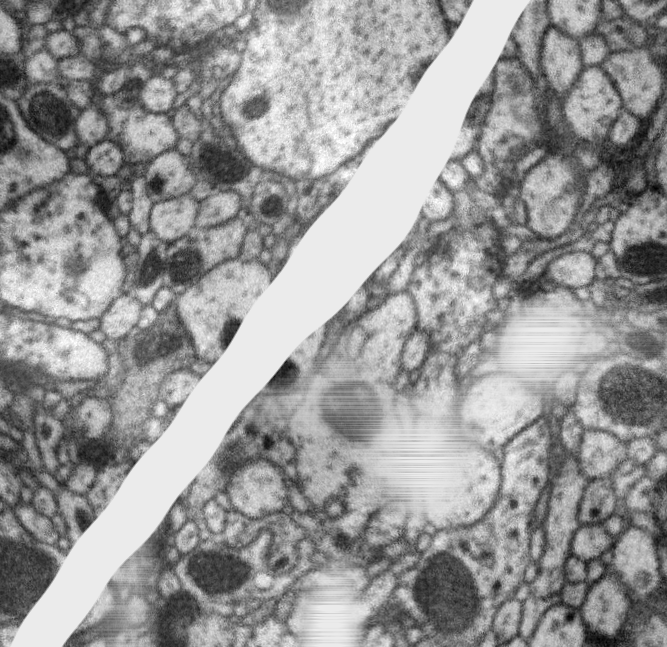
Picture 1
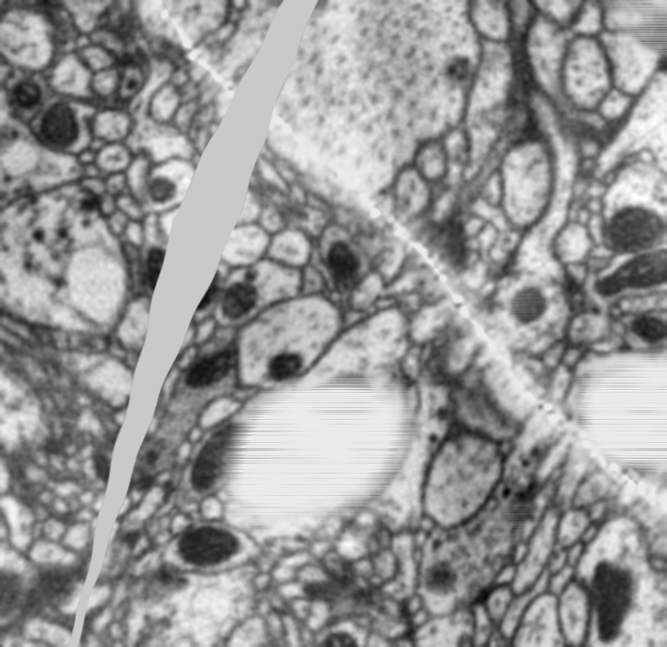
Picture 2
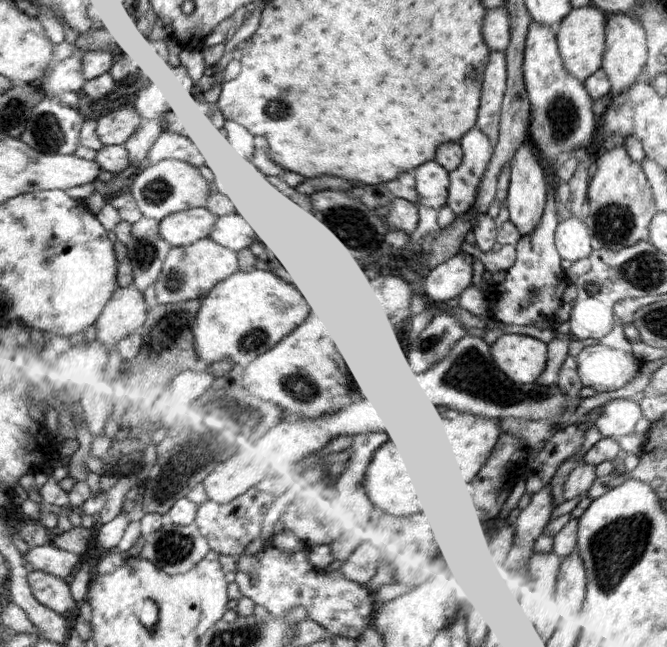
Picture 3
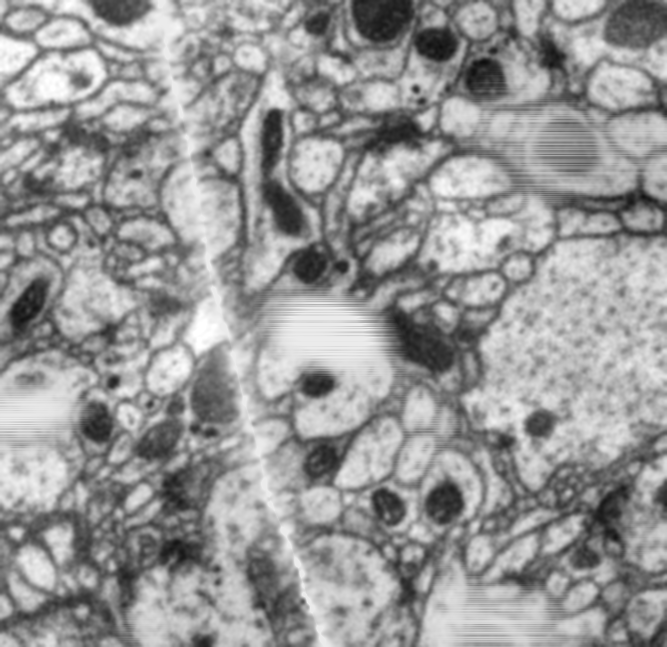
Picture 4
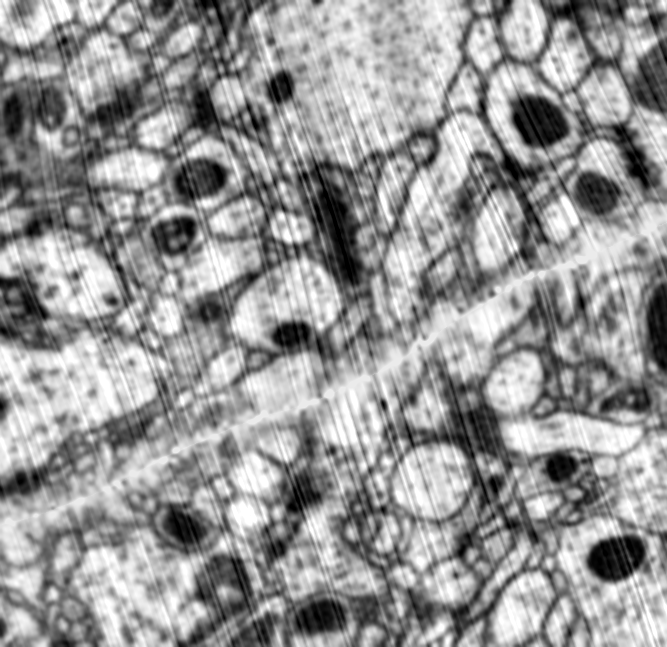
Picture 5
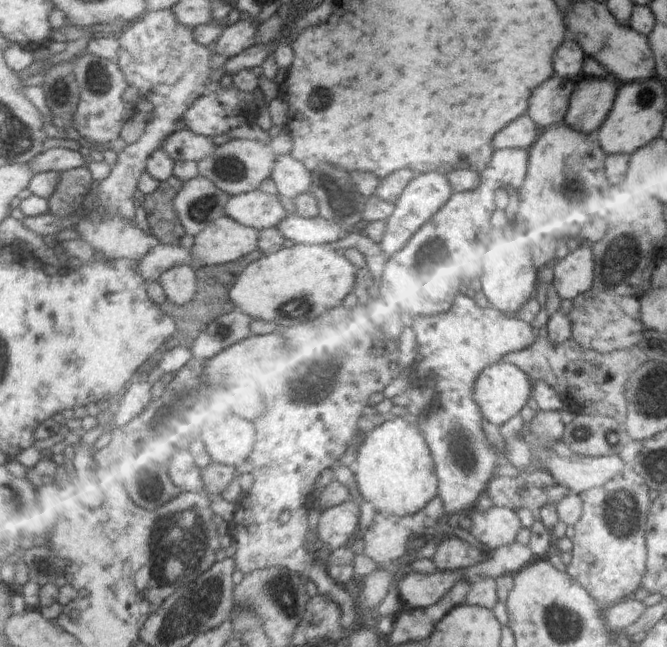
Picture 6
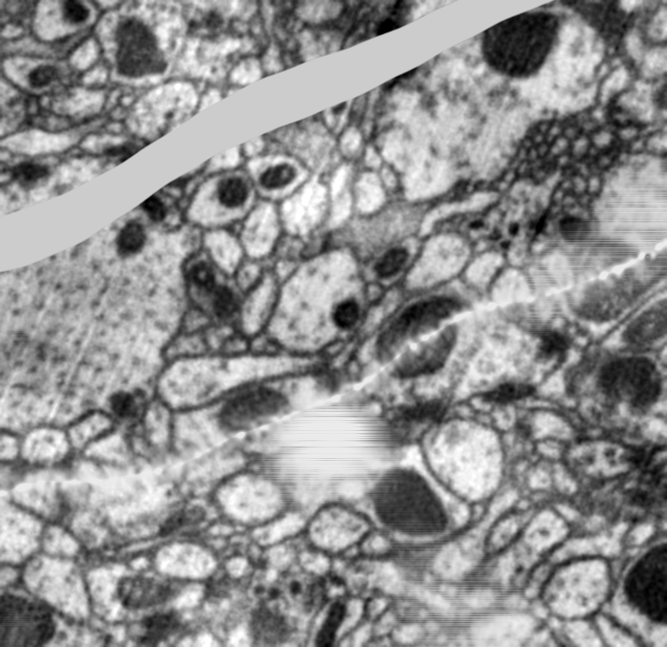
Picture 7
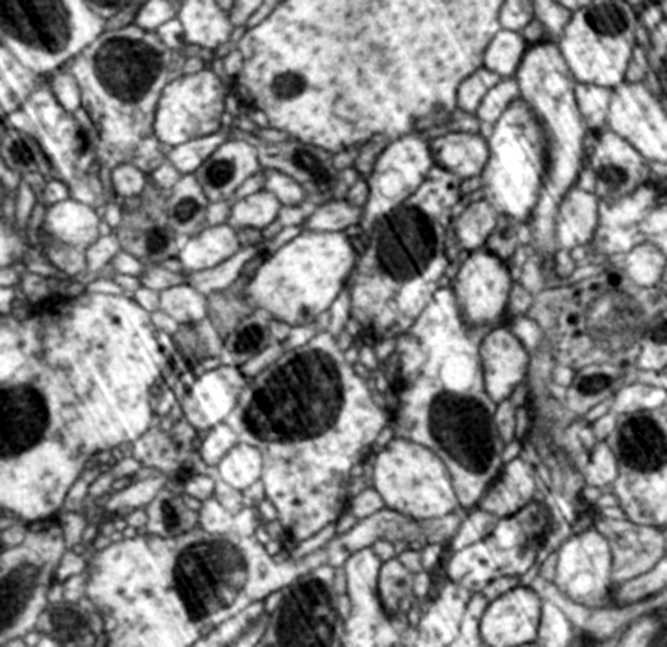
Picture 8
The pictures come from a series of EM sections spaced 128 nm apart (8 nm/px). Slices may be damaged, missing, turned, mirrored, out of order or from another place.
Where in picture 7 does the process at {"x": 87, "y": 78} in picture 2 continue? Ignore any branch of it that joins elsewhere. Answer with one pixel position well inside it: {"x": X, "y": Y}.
{"x": 62, "y": 14}

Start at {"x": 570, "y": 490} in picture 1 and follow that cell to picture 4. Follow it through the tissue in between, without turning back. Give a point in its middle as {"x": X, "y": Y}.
{"x": 139, "y": 92}

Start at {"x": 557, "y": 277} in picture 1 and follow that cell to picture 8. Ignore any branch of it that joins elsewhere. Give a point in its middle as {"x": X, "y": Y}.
{"x": 577, "y": 222}

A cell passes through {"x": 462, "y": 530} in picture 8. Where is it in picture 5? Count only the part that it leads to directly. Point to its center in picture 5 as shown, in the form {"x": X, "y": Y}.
{"x": 495, "y": 547}

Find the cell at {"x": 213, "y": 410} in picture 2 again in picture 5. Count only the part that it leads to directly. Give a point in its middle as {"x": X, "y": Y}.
{"x": 226, "y": 369}

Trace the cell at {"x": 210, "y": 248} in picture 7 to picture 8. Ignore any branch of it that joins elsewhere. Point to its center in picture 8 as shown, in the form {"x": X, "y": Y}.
{"x": 288, "y": 192}

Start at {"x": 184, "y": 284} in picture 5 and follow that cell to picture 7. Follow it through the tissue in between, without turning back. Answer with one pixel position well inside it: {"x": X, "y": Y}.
{"x": 303, "y": 214}

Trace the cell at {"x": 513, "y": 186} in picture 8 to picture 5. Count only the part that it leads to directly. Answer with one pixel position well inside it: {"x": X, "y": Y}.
{"x": 525, "y": 112}

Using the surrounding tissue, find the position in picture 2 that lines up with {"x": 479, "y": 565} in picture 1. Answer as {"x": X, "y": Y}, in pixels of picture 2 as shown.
{"x": 472, "y": 559}

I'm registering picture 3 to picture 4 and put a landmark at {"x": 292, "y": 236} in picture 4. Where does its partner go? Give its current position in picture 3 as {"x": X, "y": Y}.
{"x": 453, "y": 365}

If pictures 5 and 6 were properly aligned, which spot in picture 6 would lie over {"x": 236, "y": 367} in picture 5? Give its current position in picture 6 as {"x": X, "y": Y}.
{"x": 229, "y": 338}

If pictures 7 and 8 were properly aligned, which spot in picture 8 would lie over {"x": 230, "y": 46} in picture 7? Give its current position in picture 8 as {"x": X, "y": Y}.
{"x": 112, "y": 167}

